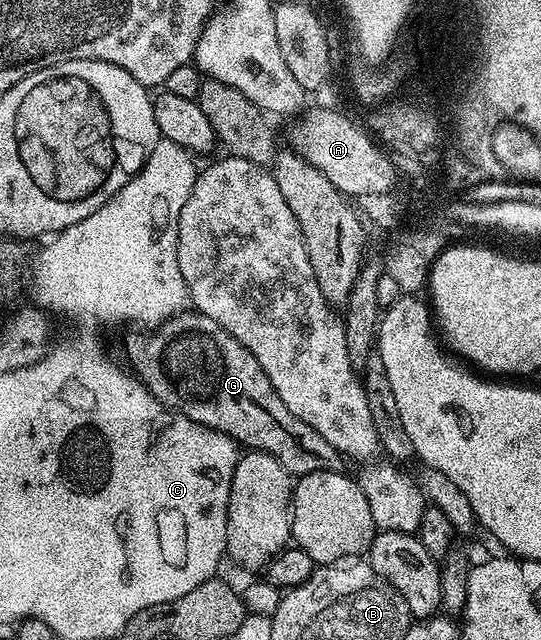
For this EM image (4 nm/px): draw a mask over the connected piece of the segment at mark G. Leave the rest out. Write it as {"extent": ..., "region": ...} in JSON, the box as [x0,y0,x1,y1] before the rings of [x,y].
{"extent":[124,312,345,476],"region":[[[181,312],[175,314],[173,318],[167,318],[165,322],[161,322],[160,325],[155,327],[151,332],[136,332],[140,334],[132,334],[125,340],[124,354],[128,357],[129,362],[127,365],[130,367],[131,373],[140,379],[140,383],[148,387],[149,392],[151,392],[162,405],[168,407],[170,410],[176,411],[177,414],[186,416],[206,428],[214,428],[218,432],[230,436],[241,447],[247,448],[248,450],[261,450],[270,456],[274,456],[274,460],[278,460],[278,464],[282,464],[282,468],[286,468],[288,474],[299,476],[301,474],[309,474],[310,472],[322,472],[323,470],[343,471],[345,469],[345,459],[334,448],[334,444],[330,444],[324,437],[318,436],[318,432],[314,432],[314,428],[310,428],[310,424],[298,420],[298,416],[294,416],[294,412],[290,412],[290,408],[286,408],[286,404],[282,404],[282,396],[278,396],[278,392],[274,392],[274,384],[270,384],[270,376],[266,376],[266,372],[262,372],[262,364],[258,364],[258,360],[254,360],[252,353],[238,340],[234,340],[234,336],[230,336],[230,332],[226,332],[226,328],[222,328],[222,324],[210,320],[210,316],[199,312],[188,313],[189,312]]]}

